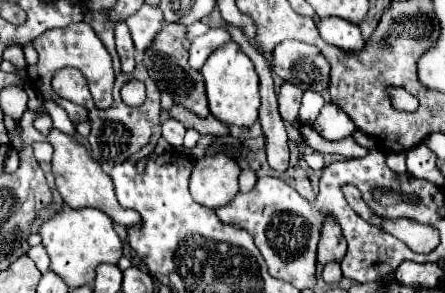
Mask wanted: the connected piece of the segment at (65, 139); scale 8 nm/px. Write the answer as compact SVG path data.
M53 129L51 135L47 137L47 141L53 145L53 175L55 175L55 183L57 189L63 197L63 201L73 207L73 209L83 209L83 207L93 207L103 211L105 215L109 215L113 219L113 223L123 225L125 229L131 227L139 227L141 225L141 217L137 215L137 211L131 209L123 209L115 197L115 187L111 183L111 177L107 173L103 173L101 165L87 153L87 149L73 137Z

